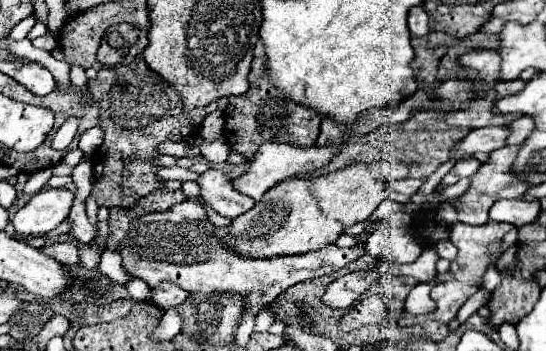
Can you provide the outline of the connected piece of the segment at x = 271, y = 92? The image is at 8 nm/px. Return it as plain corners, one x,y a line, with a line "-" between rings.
255,57
255,61
251,63
249,83
251,83
249,91
239,97
231,97
229,105
225,109
223,137
227,139
231,149
239,151
243,157
247,157
251,161
255,157
257,149
267,141
291,143
291,145
299,145
299,147
309,147
317,141
321,115
315,109
309,109
305,105
295,103
285,93
275,89
271,85
269,73
265,69
263,57

